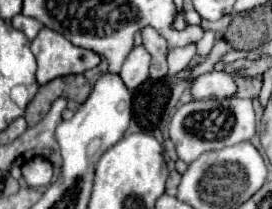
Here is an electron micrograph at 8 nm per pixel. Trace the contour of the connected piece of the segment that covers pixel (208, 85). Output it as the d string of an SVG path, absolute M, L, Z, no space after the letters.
M207 72L191 82L191 96L195 100L205 98L227 98L235 92L235 82L227 72Z

